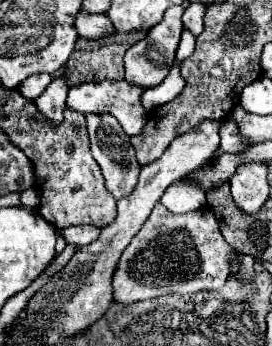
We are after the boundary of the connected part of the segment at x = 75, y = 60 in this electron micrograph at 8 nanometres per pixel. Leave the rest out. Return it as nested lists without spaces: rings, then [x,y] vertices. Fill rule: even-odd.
[[[147,29],[135,31],[135,33],[113,33],[101,41],[87,41],[79,39],[75,45],[75,51],[71,53],[65,69],[67,69],[67,81],[69,85],[79,83],[91,83],[91,81],[119,81],[123,79],[123,53],[141,41],[147,35]]]

